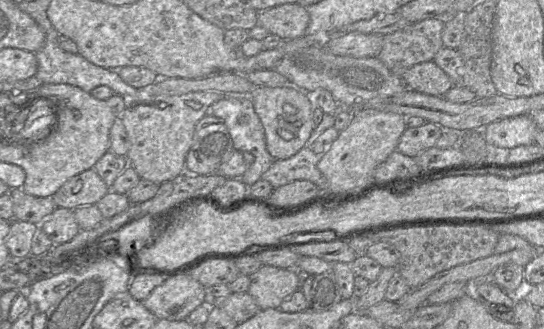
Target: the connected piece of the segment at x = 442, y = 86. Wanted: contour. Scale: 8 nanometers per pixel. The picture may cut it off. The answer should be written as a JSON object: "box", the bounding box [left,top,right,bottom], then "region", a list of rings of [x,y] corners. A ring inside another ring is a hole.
{"box":[402,60,453,96],"region":[[[433,60],[415,64],[402,79],[407,88],[432,96],[444,96],[453,87],[450,77]]]}

